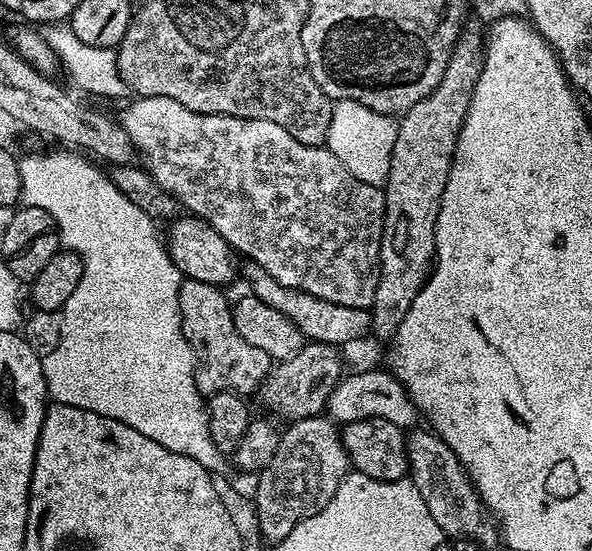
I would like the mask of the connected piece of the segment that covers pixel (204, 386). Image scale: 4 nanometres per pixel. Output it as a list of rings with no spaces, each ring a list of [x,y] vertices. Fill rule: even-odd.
[[[187,279],[180,282],[180,294],[178,295],[178,307],[180,308],[180,326],[184,332],[184,338],[190,343],[193,353],[196,354],[196,385],[197,391],[203,395],[214,393],[238,393],[249,395],[261,388],[268,379],[268,372],[273,367],[272,358],[266,355],[266,351],[254,347],[251,343],[246,343],[242,335],[234,327],[232,318],[232,305],[230,297],[224,294],[225,290],[219,285],[210,283],[198,283]]]

